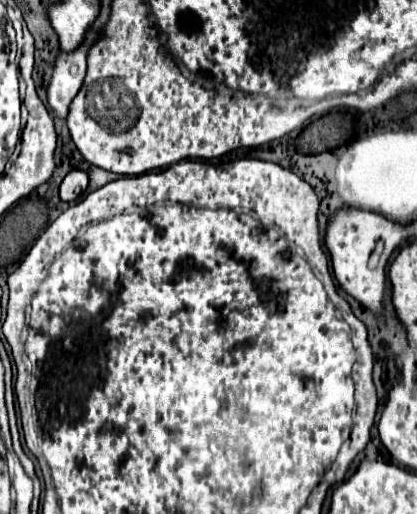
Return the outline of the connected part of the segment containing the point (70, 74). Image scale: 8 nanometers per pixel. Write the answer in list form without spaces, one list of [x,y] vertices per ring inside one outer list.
[[[93,27],[89,29],[87,39],[83,41],[83,45],[81,45],[77,51],[73,51],[73,53],[61,51],[61,53],[59,53],[59,59],[57,59],[55,69],[53,69],[53,75],[51,75],[51,83],[49,83],[49,89],[47,89],[49,105],[51,105],[51,109],[55,111],[55,115],[61,117],[63,121],[67,119],[67,115],[69,115],[69,105],[71,105],[71,101],[75,99],[75,95],[79,93],[79,89],[81,89],[81,85],[83,85],[83,79],[85,79],[87,53],[89,53],[89,43],[91,43],[91,31],[93,31]]]

